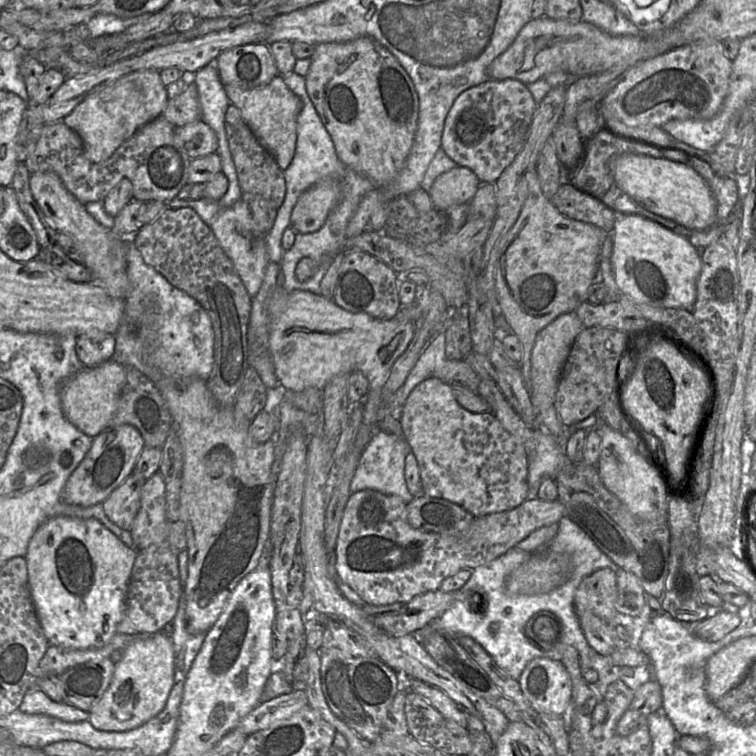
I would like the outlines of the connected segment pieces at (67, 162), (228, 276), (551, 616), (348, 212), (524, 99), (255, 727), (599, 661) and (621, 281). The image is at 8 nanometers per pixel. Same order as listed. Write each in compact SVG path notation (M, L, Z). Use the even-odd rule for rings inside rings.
M160 115L138 129L107 160L100 163L93 163L85 157L82 138L63 121L48 123L43 128L34 151L25 161L25 166L31 175L37 172L55 173L66 189L84 205L89 202L103 201L123 178L128 178L133 185L133 199L169 203L187 184L191 160L186 151L176 142L175 127Z
M167 206L154 220L132 236L132 241L146 264L162 274L172 285L194 298L208 313L214 331L214 364L206 380L214 399L222 407L232 407L249 366L247 338L252 300L231 259L217 241L210 227L191 208Z
M550 611L536 612L527 622L525 626L525 636L531 644L541 651L546 651L546 657L561 662L567 669L573 689L579 686L583 679L581 668L579 665L579 655L577 650L565 642L565 634L560 618Z
M294 71L282 75L285 85L301 100L302 108L297 117L297 140L293 160L284 172L286 184L285 198L277 210L277 215L271 230L266 234L266 247L269 260L280 263L280 271L284 275L282 287L286 291L305 290L320 294L320 282L330 264L338 253L343 251L347 240L348 223L357 210L362 197L377 188L376 184L366 176L347 167L338 158L334 143L318 115L306 89L303 76ZM322 180L332 180L339 185L339 201L328 215L324 225L312 233L299 233L290 249L284 252L282 236L286 228L290 227L291 213L301 194L315 183ZM304 257L320 261L320 266L313 276L305 281L298 281L295 277L297 263Z
M489 79L456 98L445 119L441 148L457 165L471 169L481 183L495 183L524 148L536 109L537 104L526 84L516 79Z
M292 691L267 702L260 702L248 716L244 717L236 729L247 736L269 728L275 722L288 719L308 705L305 691Z
M616 648L610 655L603 656L596 653L591 657L590 668L598 673L598 681L590 686L590 697L595 695L598 703L604 698L607 687L621 680L631 687L629 676L633 669L639 665L649 665L648 657L638 648Z
M619 213L610 236L613 240L611 266L622 294L654 307L692 311L702 269L702 257L695 246L653 220Z

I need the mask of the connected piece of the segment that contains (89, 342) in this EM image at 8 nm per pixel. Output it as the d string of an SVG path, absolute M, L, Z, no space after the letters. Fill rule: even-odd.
M114 334L104 337L78 336L75 350L79 361L85 367L92 367L112 359L116 339Z

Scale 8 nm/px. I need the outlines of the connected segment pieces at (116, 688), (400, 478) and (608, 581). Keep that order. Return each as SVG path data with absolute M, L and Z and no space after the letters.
M168 629L155 634L132 634L140 636L121 652L121 658L115 665L112 681L100 701L91 709L89 721L94 728L102 731L120 732L137 728L157 714L166 705L174 684L174 650Z
M377 429L362 451L350 483L351 493L371 489L386 495L396 495L406 503L411 502L415 497L409 492L404 476L405 458L408 453L409 446L404 437Z
M600 568L580 582L574 595L577 616L590 611L605 622L610 622L618 613L616 609L616 575L609 568Z

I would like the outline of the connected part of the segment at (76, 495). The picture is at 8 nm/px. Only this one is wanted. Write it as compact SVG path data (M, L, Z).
M131 425L110 427L93 438L92 446L68 478L62 498L71 505L90 507L103 503L133 472L135 463L145 448L139 431Z

